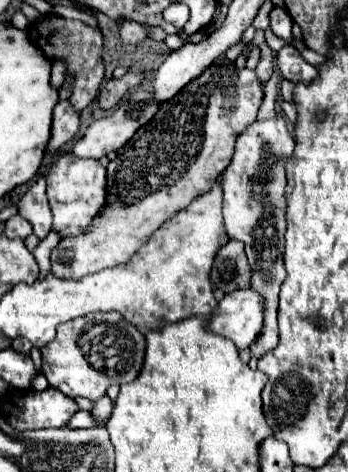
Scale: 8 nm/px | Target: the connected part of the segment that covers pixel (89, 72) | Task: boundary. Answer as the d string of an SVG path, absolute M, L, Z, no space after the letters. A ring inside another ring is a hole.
M44 16L42 24L30 26L30 38L52 62L62 60L68 64L68 72L74 72L74 90L72 90L70 102L72 102L72 106L76 106L76 110L84 110L98 96L100 82L104 78L102 32L94 30L94 28L90 28L78 20Z

